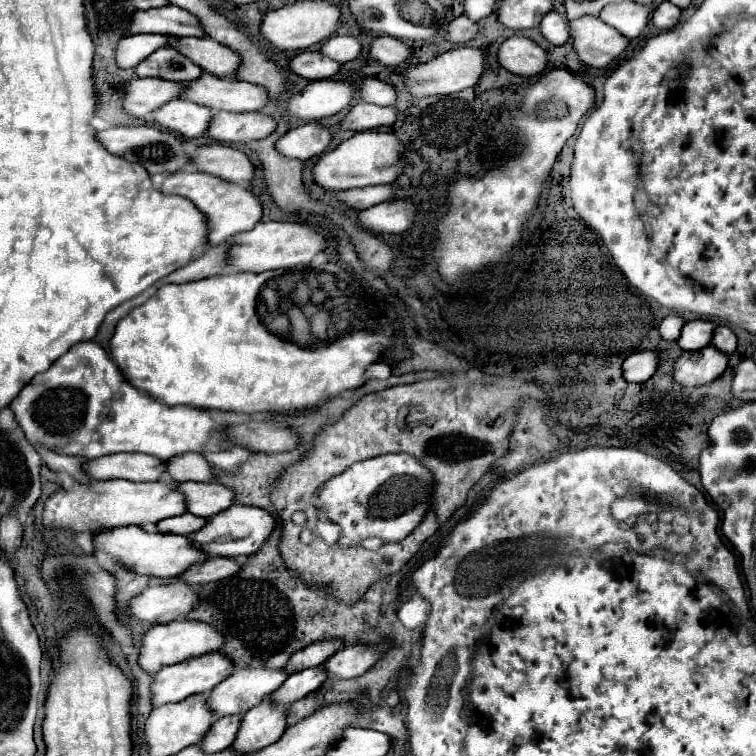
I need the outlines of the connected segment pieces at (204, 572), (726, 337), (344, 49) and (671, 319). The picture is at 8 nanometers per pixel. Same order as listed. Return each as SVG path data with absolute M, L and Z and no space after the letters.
M215 556L211 560L205 560L203 564L195 564L195 568L187 568L187 572L183 572L183 576L179 576L179 580L193 584L193 586L199 586L203 582L207 584L213 580L229 578L237 572L239 572L239 566L231 558Z
M717 326L715 332L713 332L711 346L729 356L729 354L733 354L735 348L737 348L737 336L731 332L729 326Z
M335 36L335 38L329 38L323 46L321 46L323 54L339 64L345 64L353 58L359 56L361 52L361 42L353 36Z
M669 314L661 326L659 326L659 334L663 340L667 342L677 342L679 340L679 334L681 334L681 328L683 328L683 318L677 316L677 314Z

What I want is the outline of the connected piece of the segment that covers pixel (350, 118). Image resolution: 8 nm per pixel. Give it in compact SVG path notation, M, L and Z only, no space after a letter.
M357 102L343 118L341 128L353 132L365 132L365 130L375 130L379 126L393 126L395 120L397 120L397 110L391 106L383 108L367 102Z

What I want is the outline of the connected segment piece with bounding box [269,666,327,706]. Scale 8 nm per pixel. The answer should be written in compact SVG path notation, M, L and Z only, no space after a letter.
M317 666L317 668L307 668L299 674L291 674L285 682L283 682L283 688L277 688L269 700L277 706L287 706L287 704L293 704L295 700L301 700L303 696L307 696L309 692L317 690L327 678L327 672L323 666Z

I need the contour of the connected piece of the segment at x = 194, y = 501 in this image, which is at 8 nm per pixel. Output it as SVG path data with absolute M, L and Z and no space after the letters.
M179 482L179 492L187 496L187 512L209 518L233 506L233 492L217 482Z

